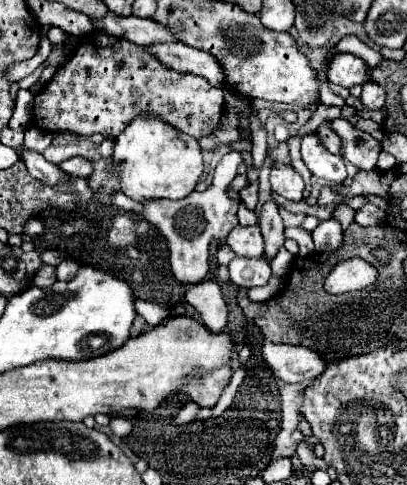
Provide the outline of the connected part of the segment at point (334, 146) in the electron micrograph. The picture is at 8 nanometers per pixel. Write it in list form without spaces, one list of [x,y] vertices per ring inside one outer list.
[[[323,121],[321,125],[319,125],[319,135],[323,137],[323,143],[325,143],[325,147],[329,147],[329,151],[331,153],[335,153],[335,155],[343,155],[343,143],[341,143],[341,139],[339,139],[339,135],[335,135],[335,131],[331,129],[331,123],[329,121]]]

